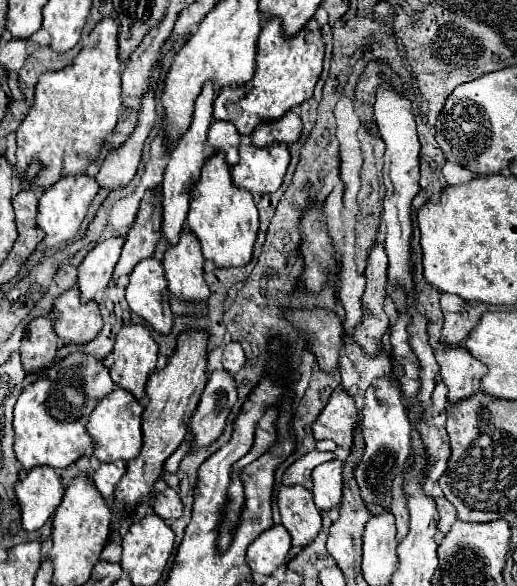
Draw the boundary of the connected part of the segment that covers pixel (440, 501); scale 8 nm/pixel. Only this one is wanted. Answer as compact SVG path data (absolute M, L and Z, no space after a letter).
M437 497L435 501L437 501L437 509L439 509L439 531L449 533L451 525L457 521L455 507L445 497Z

